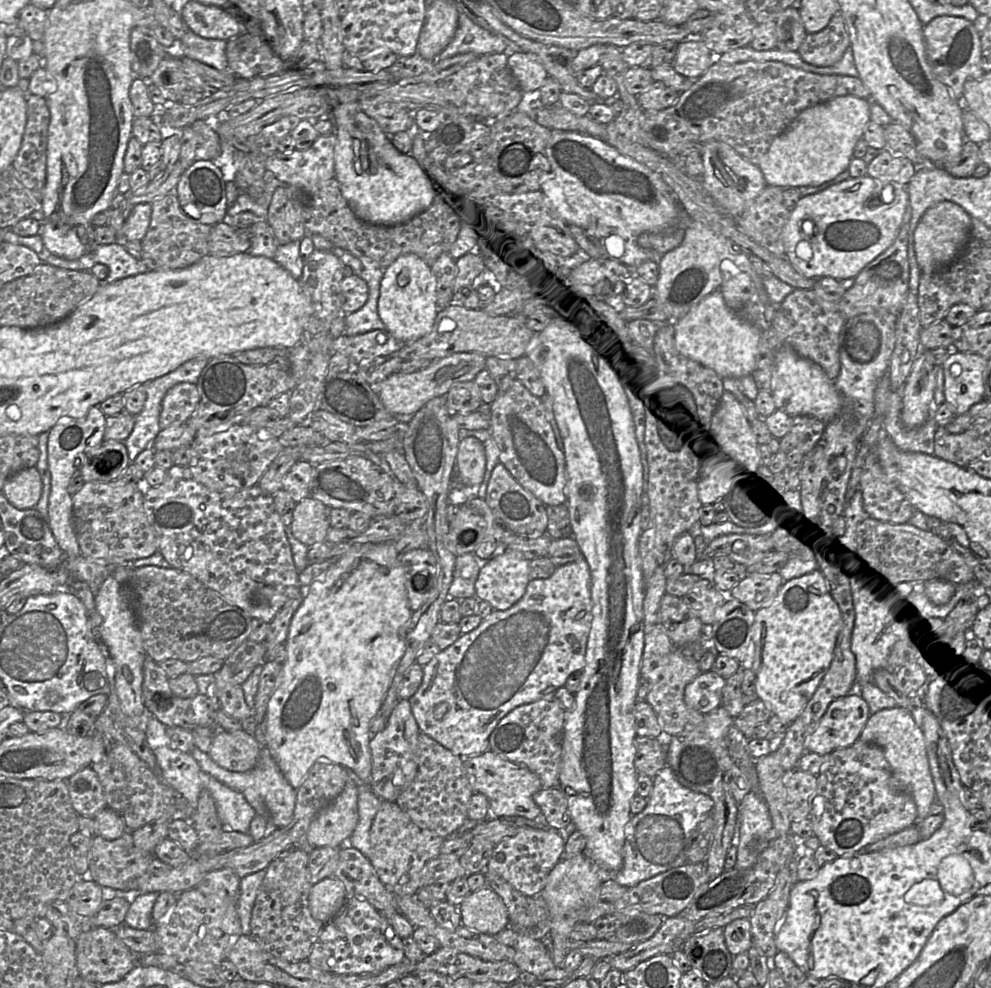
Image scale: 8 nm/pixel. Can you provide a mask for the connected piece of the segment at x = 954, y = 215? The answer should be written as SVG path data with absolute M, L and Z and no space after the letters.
M941 201L921 217L914 232L914 251L921 273L932 274L956 260L965 249L971 232L971 217L959 205Z

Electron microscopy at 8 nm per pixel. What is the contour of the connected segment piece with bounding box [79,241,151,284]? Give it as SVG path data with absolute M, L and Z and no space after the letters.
M117 241L106 245L93 245L79 260L86 270L90 270L96 263L109 268L109 274L101 280L102 284L151 271L142 260L131 256Z

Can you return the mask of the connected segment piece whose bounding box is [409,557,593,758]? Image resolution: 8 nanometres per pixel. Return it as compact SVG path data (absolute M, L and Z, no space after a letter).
M584 557L578 560L557 566L554 573L546 579L530 580L522 598L507 610L493 610L482 620L480 625L472 631L461 634L449 647L440 651L435 657L423 666L423 680L416 693L409 699L413 716L421 732L425 733L454 755L462 758L480 755L489 750L489 736L499 721L514 708L535 702L540 699L554 699L557 689L563 687L569 676L583 670L588 636L592 623L591 576L588 563Z

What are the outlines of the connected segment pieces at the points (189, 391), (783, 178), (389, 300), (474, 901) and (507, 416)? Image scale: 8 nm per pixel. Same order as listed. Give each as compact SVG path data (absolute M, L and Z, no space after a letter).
M179 383L165 394L159 416L161 430L185 423L195 412L200 400L196 384Z
M845 95L803 110L774 138L757 163L767 186L818 186L847 170L853 158L854 147L863 138L865 126L871 120L870 101Z
M416 254L398 257L386 269L380 286L378 313L387 331L404 343L412 343L431 332L438 312L437 280L431 267Z
M488 886L470 893L458 910L463 926L483 934L494 936L509 926L503 900Z
M515 379L504 393L491 403L490 431L499 449L499 461L526 490L545 506L566 504L566 460L556 441L551 424L546 418L541 398L531 394Z

